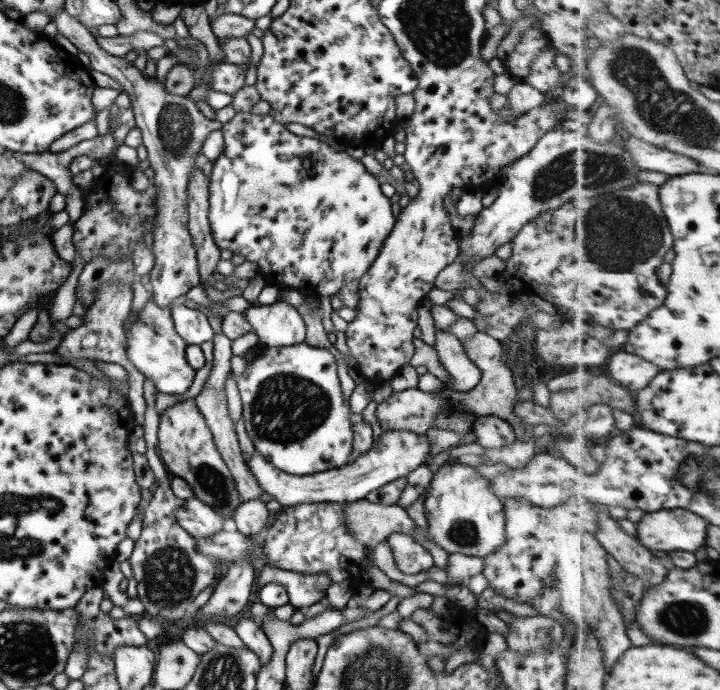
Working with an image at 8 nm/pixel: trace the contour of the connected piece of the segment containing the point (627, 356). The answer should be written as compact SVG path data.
M623 348L615 351L605 370L612 380L635 393L648 388L661 374L656 364Z

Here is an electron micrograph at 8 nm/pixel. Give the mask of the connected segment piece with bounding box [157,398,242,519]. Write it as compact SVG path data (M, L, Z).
M195 398L178 401L162 412L159 416L157 439L157 453L168 472L186 480L194 491L195 497L218 512L222 518L234 519L236 508L242 503L236 483L230 469L218 452L213 441L213 434Z

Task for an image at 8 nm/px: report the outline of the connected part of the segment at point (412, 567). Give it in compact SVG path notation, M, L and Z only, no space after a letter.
M396 531L389 534L387 542L400 572L416 574L435 566L430 552L414 541L412 536Z

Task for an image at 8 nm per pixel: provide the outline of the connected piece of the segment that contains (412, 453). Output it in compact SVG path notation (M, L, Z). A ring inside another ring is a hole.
M384 431L380 439L372 447L360 455L353 463L347 463L338 468L328 469L309 475L293 475L285 473L268 462L256 451L245 460L247 467L260 483L260 486L274 496L283 506L314 502L354 502L364 499L373 490L406 477L413 470L422 466L430 455L430 440L426 433L418 434L412 431Z

